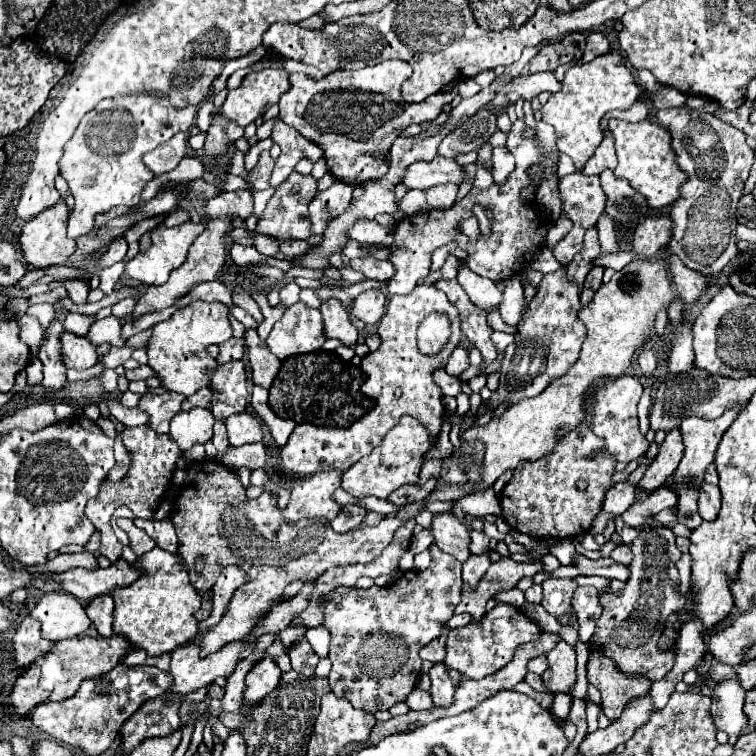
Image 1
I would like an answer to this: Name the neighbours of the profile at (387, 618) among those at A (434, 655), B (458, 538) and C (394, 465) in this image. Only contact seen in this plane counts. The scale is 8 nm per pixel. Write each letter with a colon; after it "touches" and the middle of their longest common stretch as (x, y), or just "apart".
A: touches (429, 642)
B: touches (447, 553)
C: apart

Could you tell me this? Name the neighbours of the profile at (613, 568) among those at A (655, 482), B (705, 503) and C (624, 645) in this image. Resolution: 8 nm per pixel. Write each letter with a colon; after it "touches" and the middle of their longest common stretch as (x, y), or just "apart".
A: apart
B: apart
C: touches (629, 574)

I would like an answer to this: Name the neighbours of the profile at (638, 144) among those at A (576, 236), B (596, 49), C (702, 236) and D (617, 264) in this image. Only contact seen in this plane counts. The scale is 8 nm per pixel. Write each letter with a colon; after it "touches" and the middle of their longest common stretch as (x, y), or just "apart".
A: apart
B: apart
C: touches (674, 156)
D: apart

